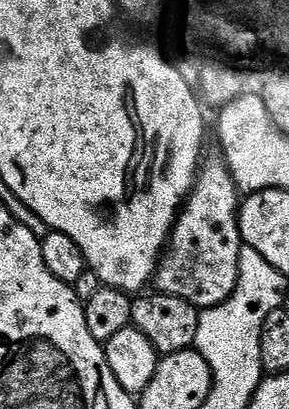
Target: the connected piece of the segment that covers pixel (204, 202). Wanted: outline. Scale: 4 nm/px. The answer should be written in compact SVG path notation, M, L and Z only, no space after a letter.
M220 157L208 162L209 159L198 169L197 183L177 215L155 275L160 293L179 296L198 311L223 304L235 292L243 245L237 223L239 191L235 180Z

